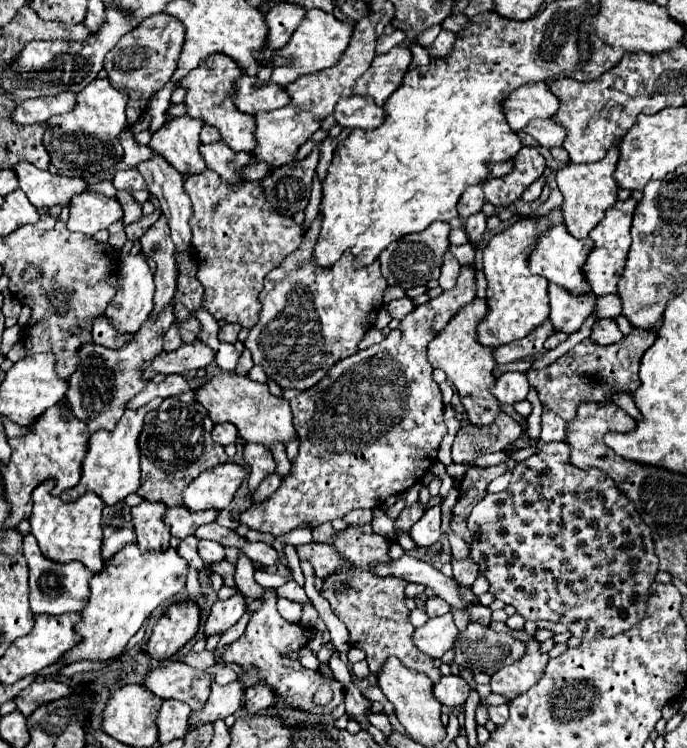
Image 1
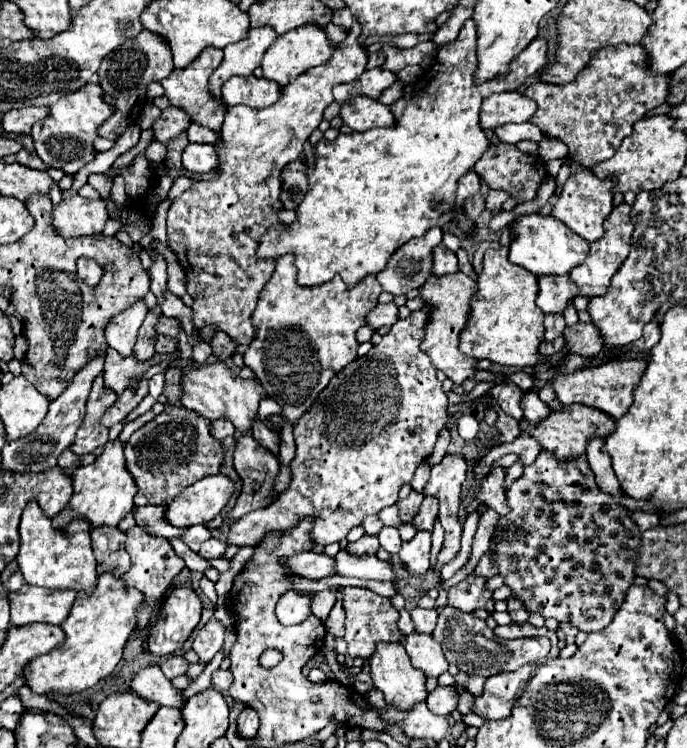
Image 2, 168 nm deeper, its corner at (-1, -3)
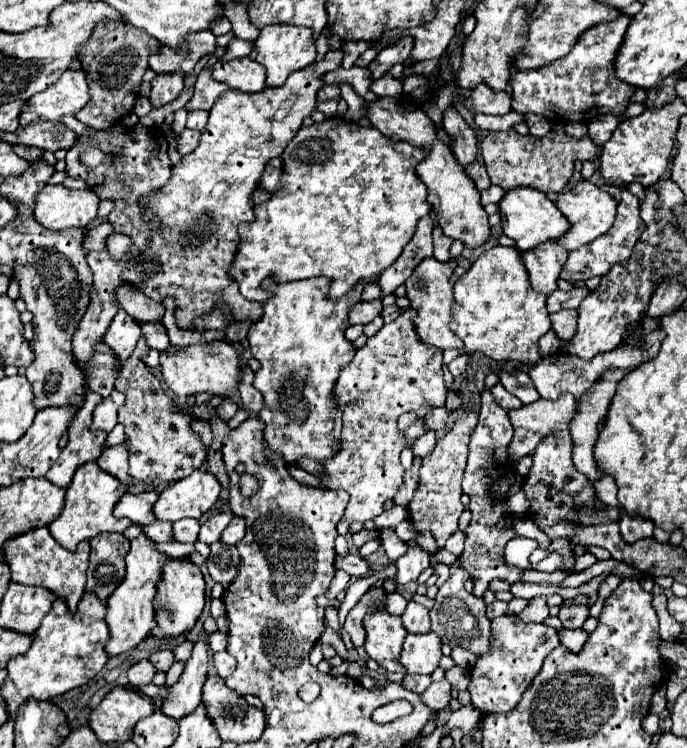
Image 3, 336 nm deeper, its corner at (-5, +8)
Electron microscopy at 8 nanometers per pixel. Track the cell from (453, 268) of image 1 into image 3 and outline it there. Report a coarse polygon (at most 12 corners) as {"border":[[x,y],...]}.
{"border":[[441,227],[433,229],[435,259],[449,261],[453,239],[441,233]]}

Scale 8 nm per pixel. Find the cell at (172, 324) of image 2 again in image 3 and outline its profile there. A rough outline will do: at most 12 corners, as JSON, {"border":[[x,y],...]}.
{"border":[[129,287],[117,303],[135,321],[161,321],[165,307]]}

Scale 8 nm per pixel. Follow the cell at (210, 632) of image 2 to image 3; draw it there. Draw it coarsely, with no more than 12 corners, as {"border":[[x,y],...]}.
{"border":[[201,633],[191,659],[161,711],[191,713],[201,701],[207,677],[209,635]]}

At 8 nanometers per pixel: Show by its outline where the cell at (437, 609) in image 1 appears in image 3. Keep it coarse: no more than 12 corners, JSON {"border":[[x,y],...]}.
{"border":[[409,601],[401,619],[409,633],[431,629],[429,611]]}

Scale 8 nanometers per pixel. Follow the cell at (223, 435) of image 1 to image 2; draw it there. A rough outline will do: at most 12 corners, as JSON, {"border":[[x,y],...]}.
{"border":[[213,420],[211,436],[225,440],[235,434],[235,428],[229,420]]}

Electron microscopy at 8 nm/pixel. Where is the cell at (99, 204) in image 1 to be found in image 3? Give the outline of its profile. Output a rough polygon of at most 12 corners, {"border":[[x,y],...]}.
{"border":[[47,185],[35,217],[47,229],[85,227],[97,217],[89,189]]}

